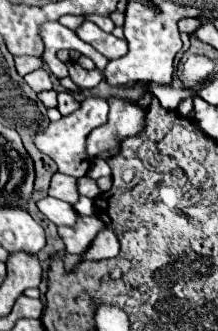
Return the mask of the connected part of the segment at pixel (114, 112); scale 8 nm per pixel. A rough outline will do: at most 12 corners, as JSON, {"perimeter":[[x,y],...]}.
{"perimeter":[[115,97],[109,123],[87,137],[89,157],[143,131],[145,109]]}

